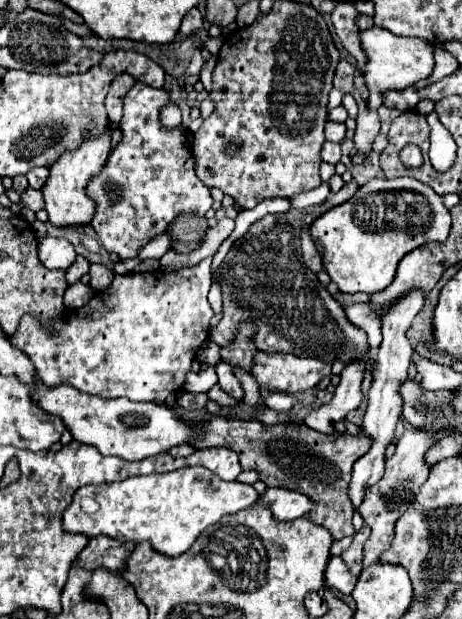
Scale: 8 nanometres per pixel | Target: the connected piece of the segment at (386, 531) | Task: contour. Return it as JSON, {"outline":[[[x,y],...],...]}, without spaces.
{"outline":[[[408,429],[396,443],[396,453],[386,459],[386,473],[384,477],[372,485],[372,489],[368,489],[362,505],[360,505],[360,515],[364,517],[364,521],[370,525],[372,535],[364,545],[364,567],[366,565],[374,565],[378,561],[378,555],[388,549],[388,545],[392,543],[394,537],[394,523],[398,521],[398,517],[406,511],[406,507],[412,503],[412,497],[418,493],[418,489],[422,487],[422,483],[428,477],[430,467],[424,465],[424,453],[428,451],[428,445],[432,445],[432,441],[436,441],[434,433],[428,433],[424,429]]]}

